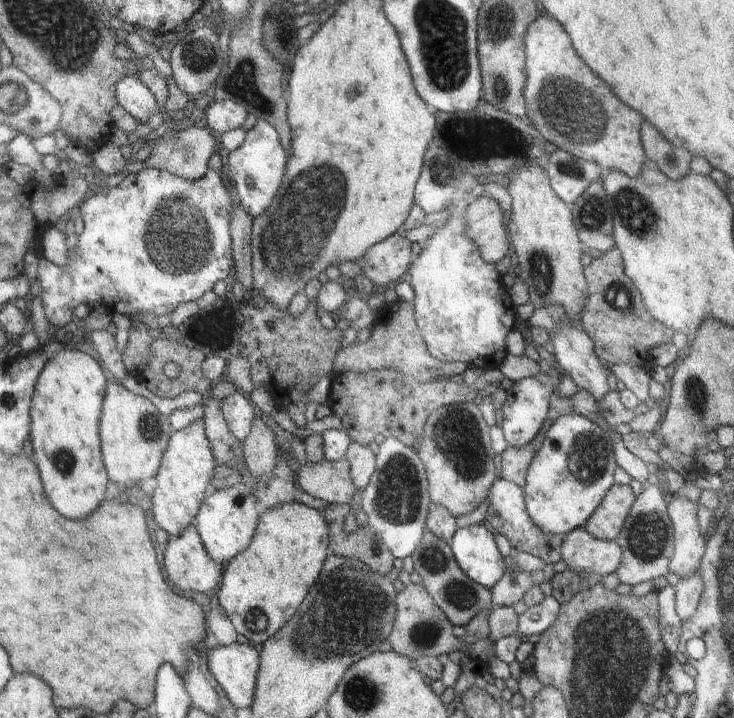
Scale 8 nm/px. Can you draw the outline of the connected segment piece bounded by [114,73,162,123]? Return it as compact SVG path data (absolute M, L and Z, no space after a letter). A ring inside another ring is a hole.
M138 73L120 78L118 83L114 84L114 88L117 104L138 122L146 122L148 114L152 114L152 112L162 112L162 109L156 104L152 92L140 80Z

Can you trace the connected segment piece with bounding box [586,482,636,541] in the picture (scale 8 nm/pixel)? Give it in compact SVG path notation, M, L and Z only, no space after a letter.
M614 482L600 507L586 520L586 532L598 540L617 539L632 511L634 498L636 496L629 485Z

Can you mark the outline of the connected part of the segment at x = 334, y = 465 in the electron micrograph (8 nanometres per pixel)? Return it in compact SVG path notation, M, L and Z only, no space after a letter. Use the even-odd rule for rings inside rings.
M323 459L319 464L307 461L295 475L302 491L328 504L350 505L356 494L351 467L345 459Z

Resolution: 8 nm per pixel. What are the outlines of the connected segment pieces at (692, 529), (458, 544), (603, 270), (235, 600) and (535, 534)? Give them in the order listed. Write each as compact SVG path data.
M669 496L668 510L669 517L672 518L673 529L677 536L677 549L674 552L673 559L670 560L670 573L678 576L679 579L684 578L684 576L690 576L694 572L698 572L705 552L705 536L700 532L697 510L698 503L688 500L688 498L683 498L682 496Z
M482 523L457 528L449 545L462 573L484 588L491 590L504 576L504 562L494 542L494 534Z
M612 248L594 258L592 264L586 268L585 276L589 282L590 296L581 313L580 326L592 337L597 357L606 367L618 362L628 362L654 372L658 364L654 362L650 350L660 344L674 344L675 331L650 316L642 302L640 290L625 273L624 258L620 250Z
M292 501L264 509L257 535L253 537L252 543L245 552L237 555L224 566L226 580L222 580L221 587L217 590L220 606L234 625L236 633L242 634L253 644L264 644L267 639L278 634L284 624L296 614L310 586L318 580L324 562L330 559L331 555L329 524L326 524L318 508L310 508L310 504Z
M505 479L498 480L493 488L490 488L489 500L488 513L484 522L494 532L508 539L513 553L529 553L552 566L562 560L561 545L564 543L564 538L544 532L540 526L534 524L533 518L525 508L525 490L521 486Z

